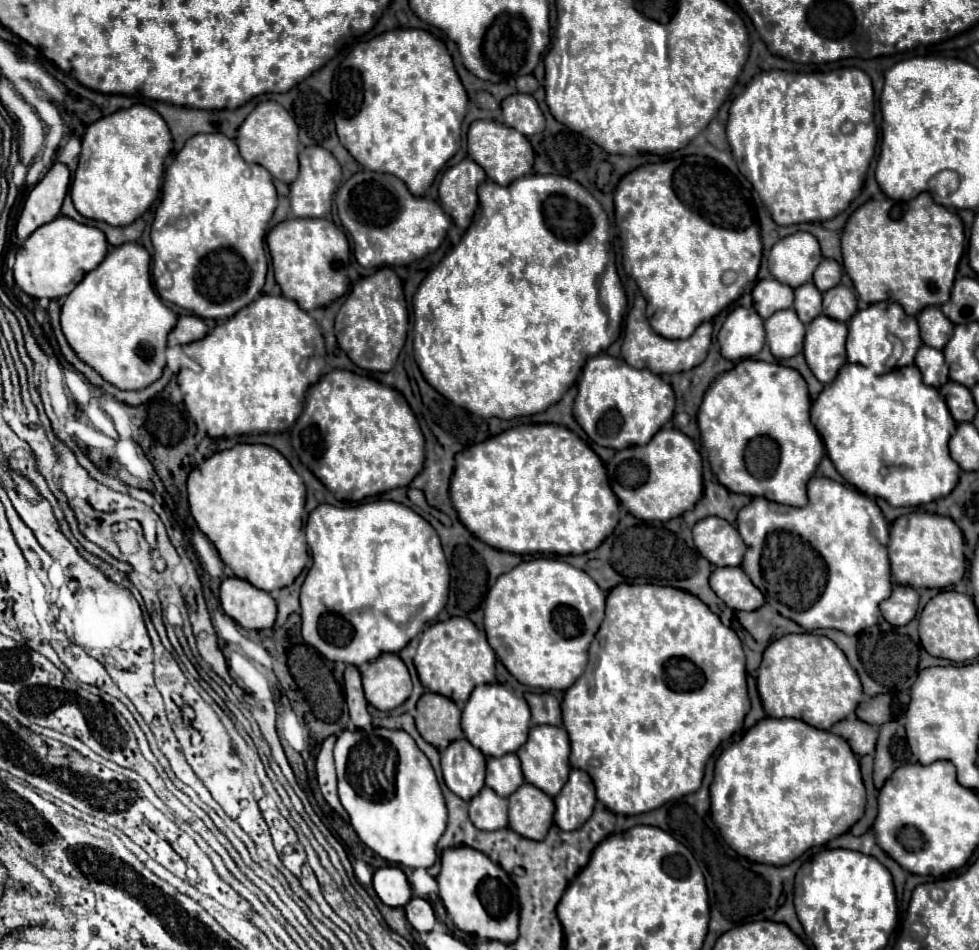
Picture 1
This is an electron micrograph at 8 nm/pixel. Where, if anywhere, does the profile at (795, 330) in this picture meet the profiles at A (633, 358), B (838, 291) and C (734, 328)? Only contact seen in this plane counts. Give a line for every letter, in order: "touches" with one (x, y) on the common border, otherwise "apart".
A: apart
B: apart
C: touches (764, 331)

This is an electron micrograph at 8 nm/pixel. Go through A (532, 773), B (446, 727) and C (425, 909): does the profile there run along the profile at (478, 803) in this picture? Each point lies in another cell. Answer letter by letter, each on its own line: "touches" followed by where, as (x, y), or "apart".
A: apart
B: apart
C: apart

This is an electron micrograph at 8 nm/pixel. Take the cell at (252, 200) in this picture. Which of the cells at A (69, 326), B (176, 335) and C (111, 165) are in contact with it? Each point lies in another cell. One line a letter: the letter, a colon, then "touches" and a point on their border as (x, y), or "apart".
A: touches (152, 280)
B: touches (199, 316)
C: touches (160, 184)

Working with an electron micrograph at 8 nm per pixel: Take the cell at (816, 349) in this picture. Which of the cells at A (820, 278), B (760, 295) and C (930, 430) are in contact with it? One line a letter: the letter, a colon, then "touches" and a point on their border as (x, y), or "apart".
A: apart
B: apart
C: touches (836, 375)

